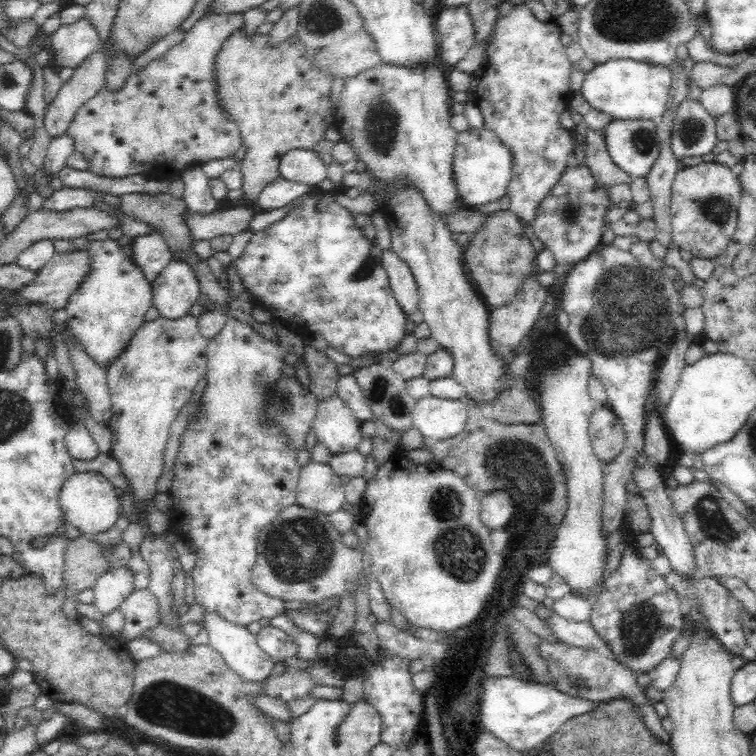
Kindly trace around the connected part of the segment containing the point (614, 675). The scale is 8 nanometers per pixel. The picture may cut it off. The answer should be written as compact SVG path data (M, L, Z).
M540 640L540 653L546 657L546 661L548 661L548 669L550 669L552 677L554 677L554 681L556 681L554 687L559 691L570 694L570 696L576 696L600 703L610 701L612 699L619 699L620 696L623 696L624 699L630 699L634 701L634 705L638 707L638 711L644 715L644 723L648 725L650 732L662 738L664 741L671 740L671 735L666 733L666 731L664 731L660 726L661 718L658 717L658 714L653 709L654 702L650 698L647 698L643 693L643 689L638 685L638 683L636 683L636 679L630 675L630 669L620 663L620 661L614 658L614 656L608 656L602 652L596 652L595 650L582 650L581 648L576 648L575 646L570 646L565 642L561 642L560 640L556 640L556 642L543 642L543 640Z

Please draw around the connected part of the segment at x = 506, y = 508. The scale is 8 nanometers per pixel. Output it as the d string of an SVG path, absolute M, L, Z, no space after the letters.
M496 489L481 495L480 518L490 529L496 530L514 521L516 508L508 489Z

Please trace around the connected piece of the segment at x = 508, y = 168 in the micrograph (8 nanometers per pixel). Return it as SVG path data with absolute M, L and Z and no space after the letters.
M468 128L458 133L454 148L454 181L465 208L477 208L480 204L494 202L508 192L512 178L512 151L490 129Z

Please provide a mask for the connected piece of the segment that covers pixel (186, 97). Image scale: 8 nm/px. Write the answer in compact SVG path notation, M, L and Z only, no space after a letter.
M210 11L185 33L180 44L166 52L166 56L152 60L144 70L132 72L120 90L110 92L104 86L100 94L83 104L66 133L74 138L74 148L88 160L88 170L111 177L144 173L156 179L172 180L190 162L233 157L241 146L239 128L228 121L228 115L220 111L215 101L211 68L216 51L238 27L244 27L241 13Z

